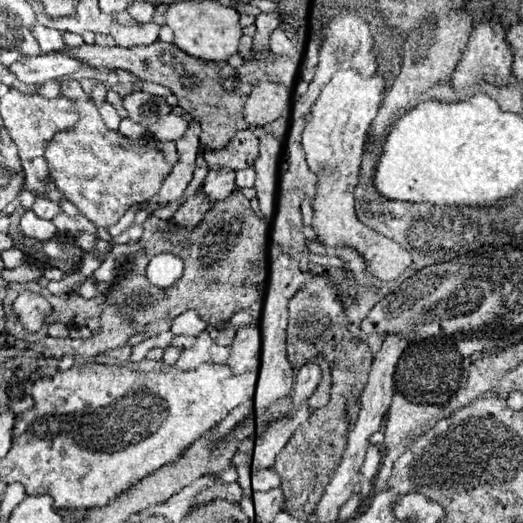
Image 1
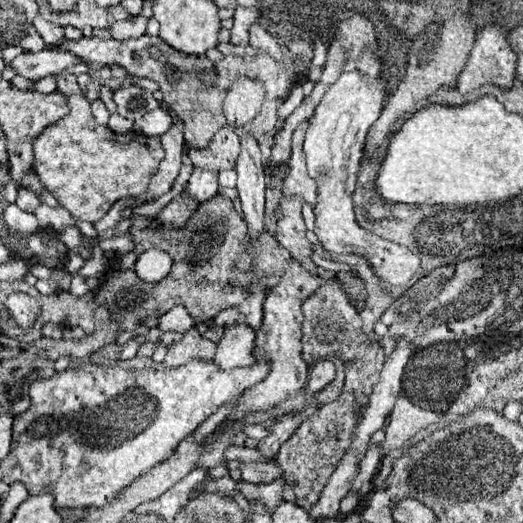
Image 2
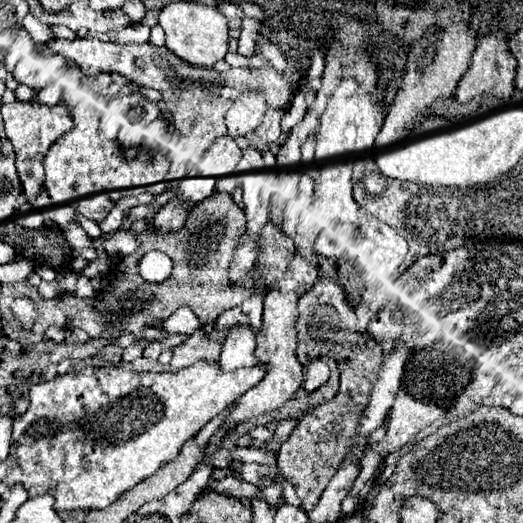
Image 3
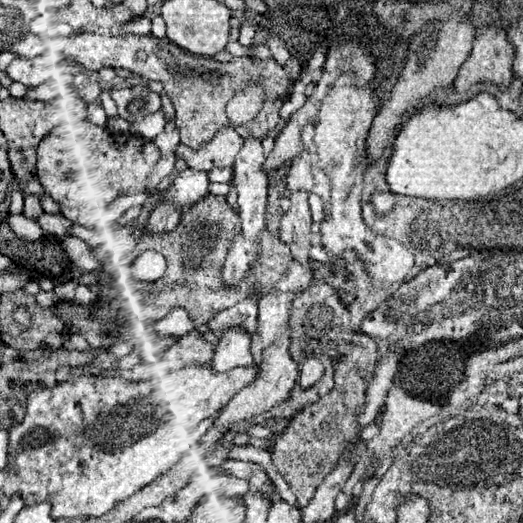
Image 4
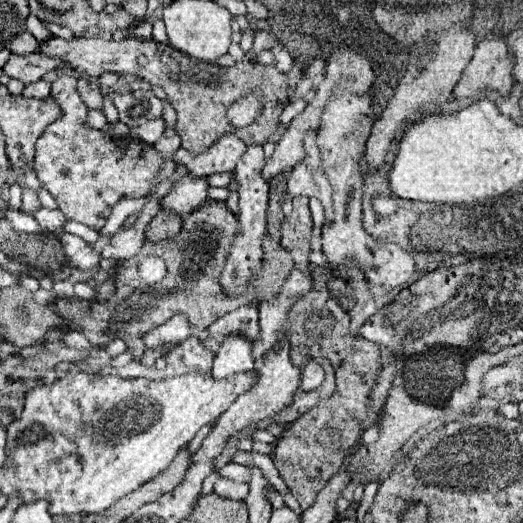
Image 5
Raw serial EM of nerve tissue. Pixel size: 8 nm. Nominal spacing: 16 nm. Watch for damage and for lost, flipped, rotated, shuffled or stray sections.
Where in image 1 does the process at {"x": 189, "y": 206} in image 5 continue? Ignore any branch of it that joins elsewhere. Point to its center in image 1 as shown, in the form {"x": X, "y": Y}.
{"x": 220, "y": 184}

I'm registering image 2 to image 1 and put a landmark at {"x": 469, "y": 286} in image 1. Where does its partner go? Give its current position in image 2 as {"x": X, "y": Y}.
{"x": 478, "y": 287}

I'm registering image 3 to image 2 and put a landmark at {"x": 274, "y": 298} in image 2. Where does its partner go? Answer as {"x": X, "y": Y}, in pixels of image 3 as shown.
{"x": 274, "y": 294}

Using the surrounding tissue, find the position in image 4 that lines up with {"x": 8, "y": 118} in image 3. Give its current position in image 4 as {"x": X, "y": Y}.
{"x": 2, "y": 112}

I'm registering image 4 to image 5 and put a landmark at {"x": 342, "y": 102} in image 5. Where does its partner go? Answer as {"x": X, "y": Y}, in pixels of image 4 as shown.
{"x": 341, "y": 98}

